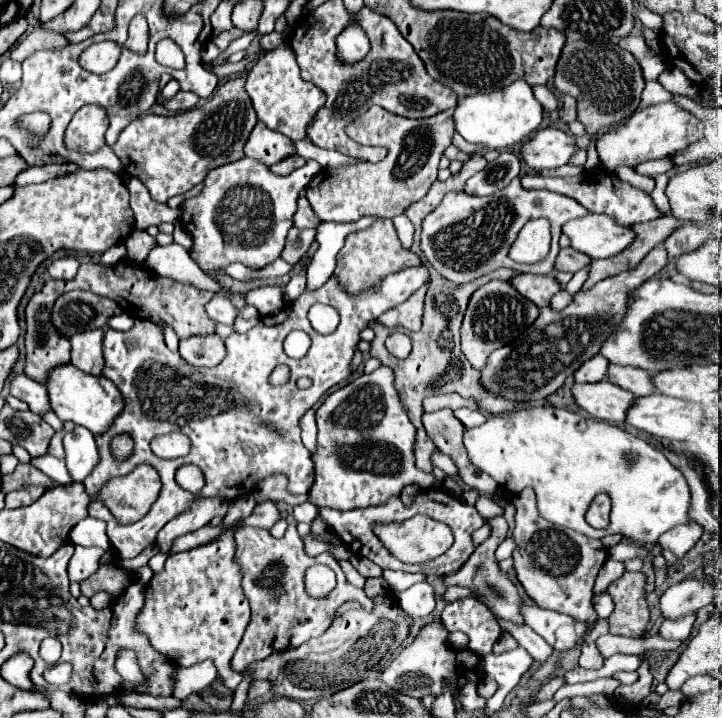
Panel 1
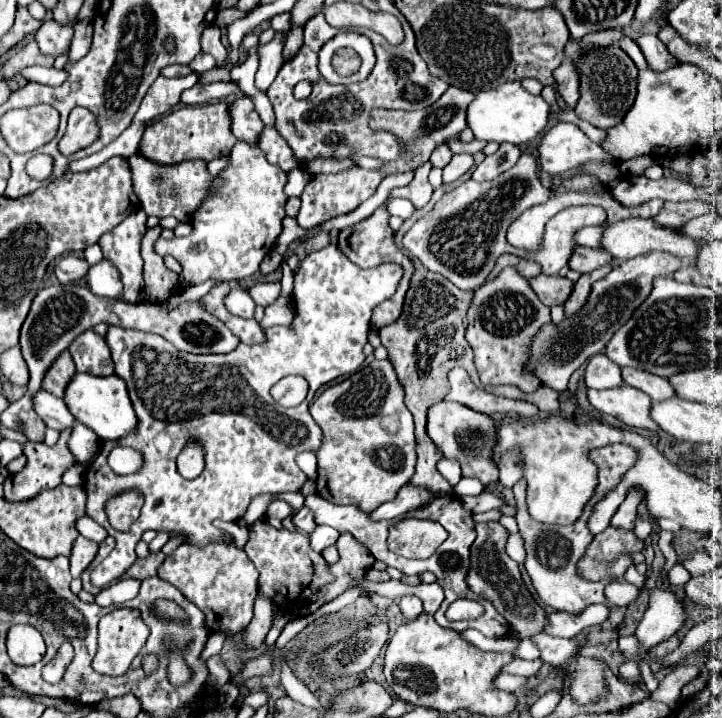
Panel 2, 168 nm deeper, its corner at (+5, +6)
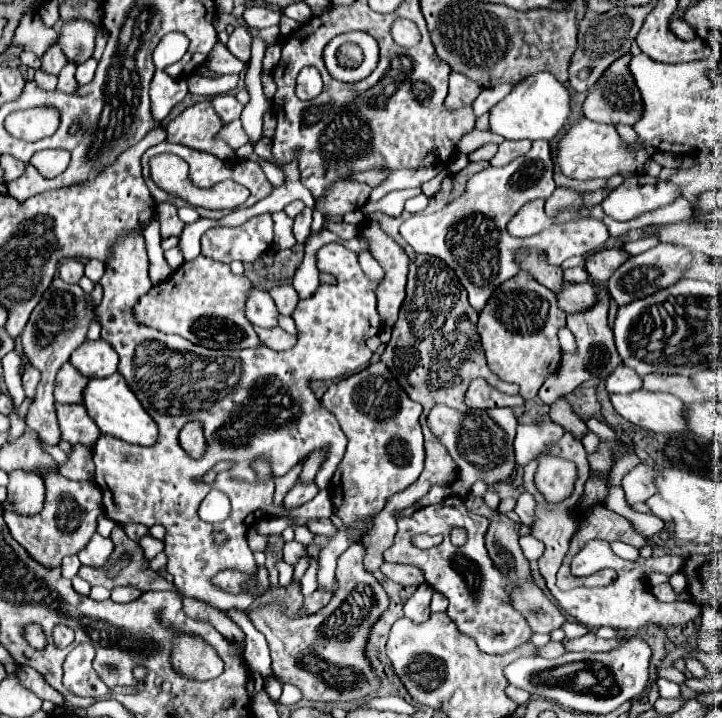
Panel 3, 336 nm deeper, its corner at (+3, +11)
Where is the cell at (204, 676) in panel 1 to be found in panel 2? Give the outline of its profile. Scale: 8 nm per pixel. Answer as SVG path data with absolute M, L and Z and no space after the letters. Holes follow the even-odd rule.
M215 632L209 636L210 639L204 646L204 654L200 654L200 660L206 662L213 654L218 654L222 649L227 636L223 632Z

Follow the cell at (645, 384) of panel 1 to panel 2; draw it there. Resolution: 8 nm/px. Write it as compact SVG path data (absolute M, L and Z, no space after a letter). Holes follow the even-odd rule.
M622 368L622 378L624 378L624 382L628 386L642 390L654 402L660 402L660 400L666 400L666 398L674 396L674 390L668 384L668 378L662 378L662 376L656 376L656 374L648 374L644 370L632 370L632 368Z

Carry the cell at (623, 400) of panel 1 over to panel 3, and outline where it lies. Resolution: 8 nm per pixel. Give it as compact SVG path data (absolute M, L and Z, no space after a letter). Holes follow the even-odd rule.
M640 389L630 395L610 395L616 411L630 423L654 433L682 433L686 425L686 405L670 393Z

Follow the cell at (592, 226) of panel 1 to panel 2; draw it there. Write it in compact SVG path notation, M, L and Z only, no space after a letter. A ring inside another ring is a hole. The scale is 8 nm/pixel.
M630 218L630 220L620 220L616 224L602 224L602 240L600 240L602 248L606 252L610 252L616 260L630 260L634 256L640 254L648 254L654 250L662 250L662 252L670 252L674 256L680 258L694 258L694 254L698 252L700 244L694 242L692 238L684 236L680 230L672 230L672 228L664 228L654 224L652 220L644 220L644 218Z

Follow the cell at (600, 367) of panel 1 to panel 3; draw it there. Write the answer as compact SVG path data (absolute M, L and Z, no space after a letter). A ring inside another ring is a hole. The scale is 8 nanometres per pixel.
M620 365L606 381L606 387L610 393L634 393L642 389L642 377L634 373L634 369Z

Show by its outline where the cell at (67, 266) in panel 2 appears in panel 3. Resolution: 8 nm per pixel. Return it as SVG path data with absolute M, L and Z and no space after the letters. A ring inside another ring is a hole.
M68 259L58 269L60 279L66 283L78 283L84 277L84 261L80 259Z

